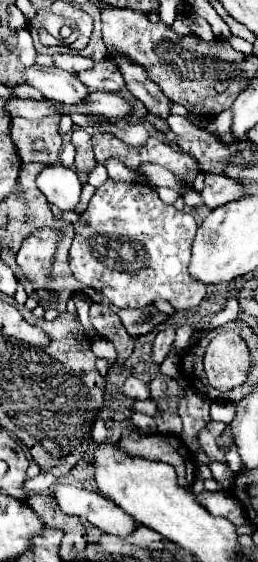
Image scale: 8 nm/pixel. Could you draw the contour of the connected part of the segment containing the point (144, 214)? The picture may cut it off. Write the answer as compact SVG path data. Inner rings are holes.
M108 179L96 189L74 229L76 237L70 247L72 275L84 285L102 291L112 305L144 309L154 305L156 299L166 299L174 311L186 311L198 307L204 299L206 285L196 283L188 273L198 229L196 219L164 203L154 187ZM138 263L144 265L138 267Z

